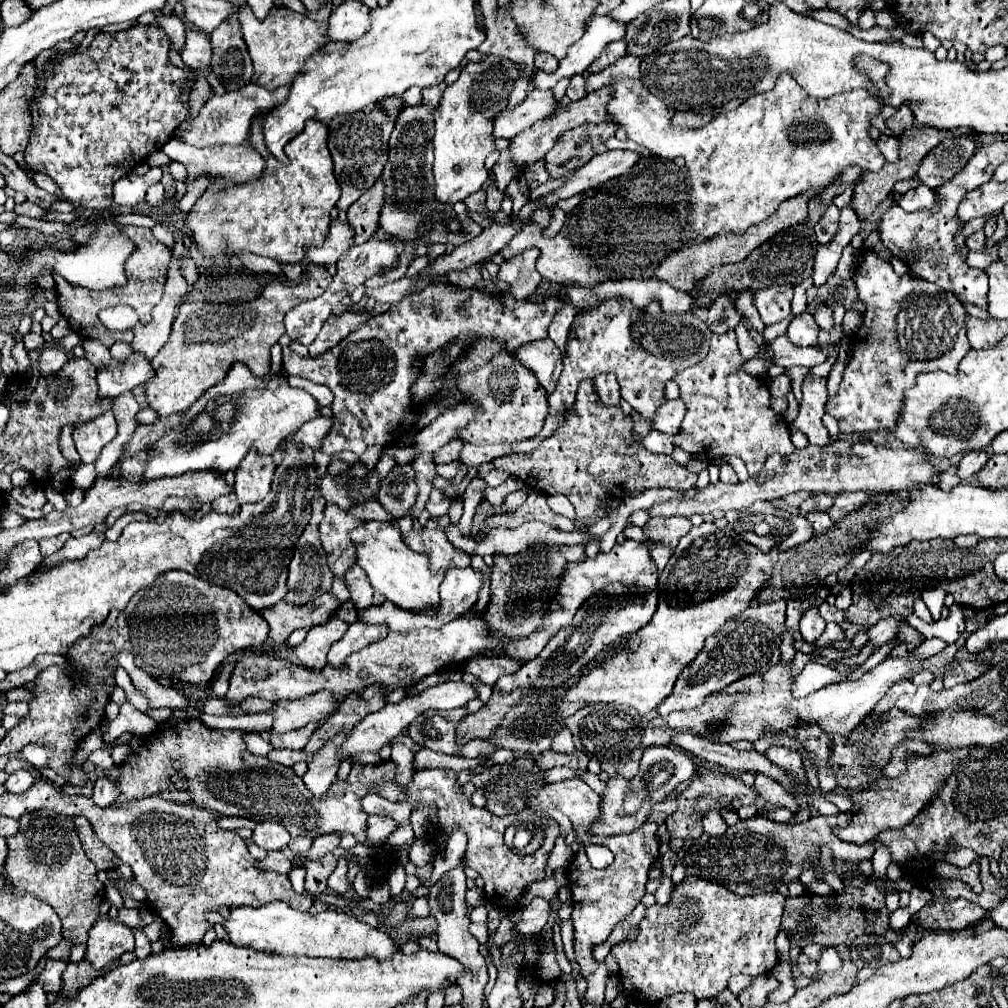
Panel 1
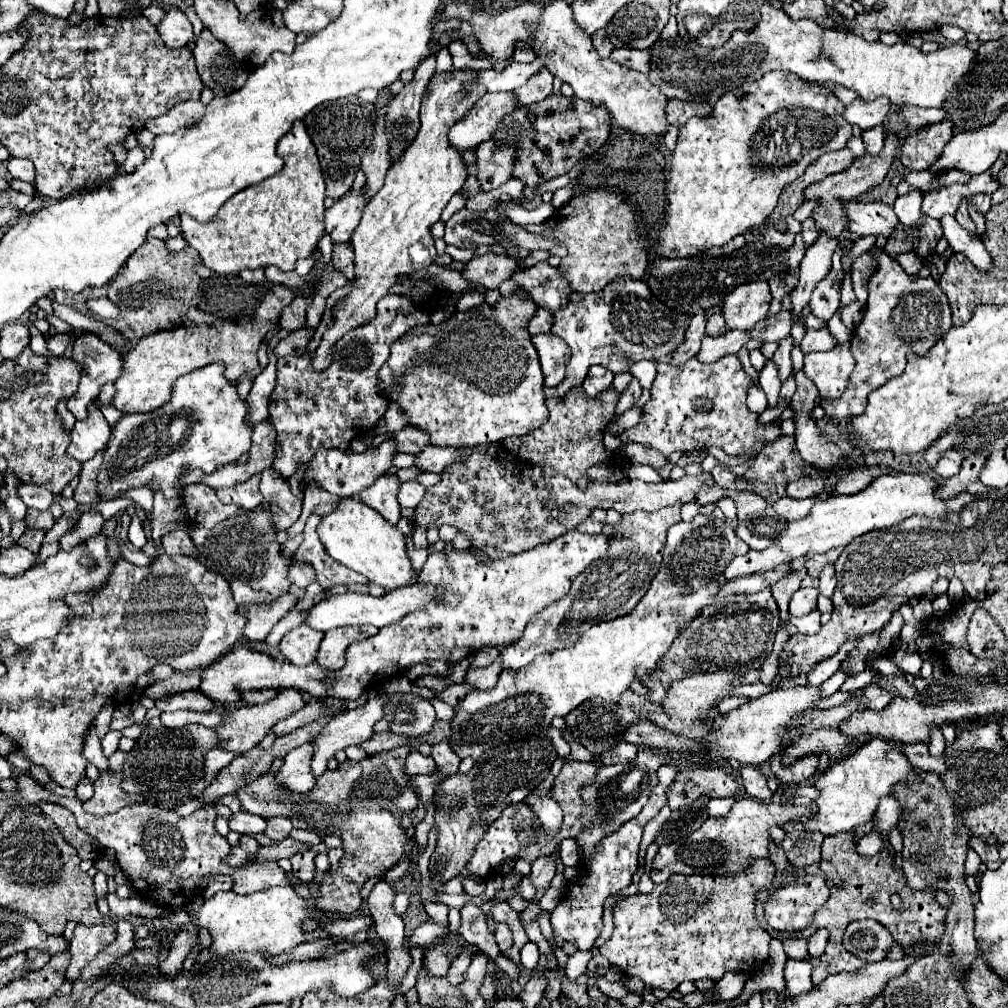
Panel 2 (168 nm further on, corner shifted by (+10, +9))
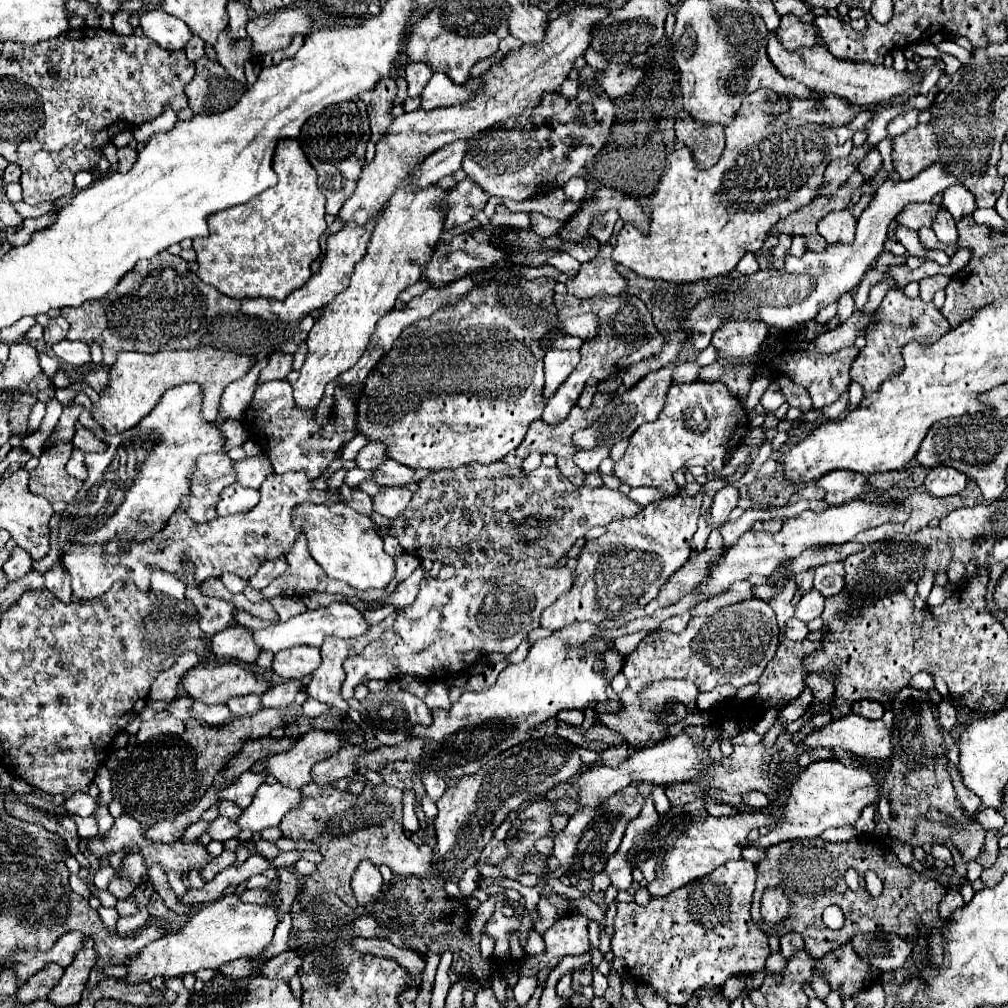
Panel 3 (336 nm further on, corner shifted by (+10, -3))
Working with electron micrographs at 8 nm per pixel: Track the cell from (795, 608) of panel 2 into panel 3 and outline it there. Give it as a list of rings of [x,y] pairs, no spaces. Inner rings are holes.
[[[812,589],[812,591],[802,595],[802,599],[800,599],[798,607],[796,607],[796,617],[800,621],[808,623],[808,621],[820,617],[822,611],[824,611],[824,597],[816,589]]]

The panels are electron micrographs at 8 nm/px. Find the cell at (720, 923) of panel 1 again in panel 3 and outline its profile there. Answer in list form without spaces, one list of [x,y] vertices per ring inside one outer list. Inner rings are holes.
[[[738,859],[666,897],[652,897],[646,905],[618,903],[610,951],[626,961],[628,975],[636,983],[652,985],[676,1005],[686,1005],[698,987],[722,987],[736,973],[764,971],[770,947],[768,935],[750,917],[754,883],[756,865]]]

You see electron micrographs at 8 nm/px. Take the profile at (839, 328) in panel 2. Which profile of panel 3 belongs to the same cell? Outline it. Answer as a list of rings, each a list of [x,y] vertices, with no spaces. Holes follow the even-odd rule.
[[[850,291],[848,295],[842,295],[838,299],[838,317],[840,317],[840,321],[848,319],[852,315],[852,311],[854,311],[854,299],[852,299],[852,291]]]

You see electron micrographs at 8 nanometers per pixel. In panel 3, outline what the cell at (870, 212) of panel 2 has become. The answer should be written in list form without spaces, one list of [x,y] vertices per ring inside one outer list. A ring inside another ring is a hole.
[[[850,209],[842,211],[832,211],[824,219],[818,221],[818,233],[828,241],[828,243],[850,243],[854,239],[854,229],[856,229],[856,219],[852,217]]]

